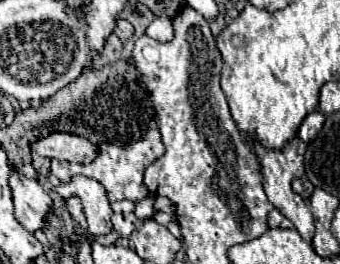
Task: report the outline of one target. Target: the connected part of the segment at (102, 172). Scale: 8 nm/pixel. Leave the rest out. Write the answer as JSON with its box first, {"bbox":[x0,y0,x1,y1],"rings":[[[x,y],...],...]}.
{"bbox":[51,121,163,201],"rings":[[[155,121],[149,123],[145,135],[135,141],[135,143],[129,143],[125,147],[111,147],[111,145],[101,145],[99,147],[99,155],[97,159],[91,163],[91,165],[79,165],[79,163],[67,163],[67,161],[57,161],[53,159],[51,161],[51,173],[61,181],[61,183],[67,183],[75,173],[81,173],[85,177],[93,177],[97,179],[105,189],[107,189],[107,195],[109,195],[109,201],[121,201],[121,199],[131,199],[131,201],[139,201],[143,197],[149,195],[149,191],[145,189],[145,183],[143,183],[143,171],[149,163],[153,163],[157,157],[163,155],[163,143],[161,143],[161,135],[159,135],[159,129],[155,125]]]}

